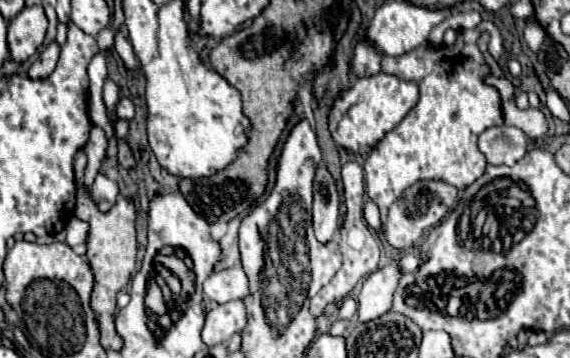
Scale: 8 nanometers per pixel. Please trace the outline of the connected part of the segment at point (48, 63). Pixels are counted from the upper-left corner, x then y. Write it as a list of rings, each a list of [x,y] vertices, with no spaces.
[[[53,41],[49,47],[45,47],[45,49],[41,51],[39,59],[29,67],[27,75],[29,75],[29,77],[33,77],[33,79],[43,79],[43,77],[47,77],[47,75],[55,69],[55,65],[57,65],[59,51],[61,51],[59,43],[57,43],[57,41]]]

